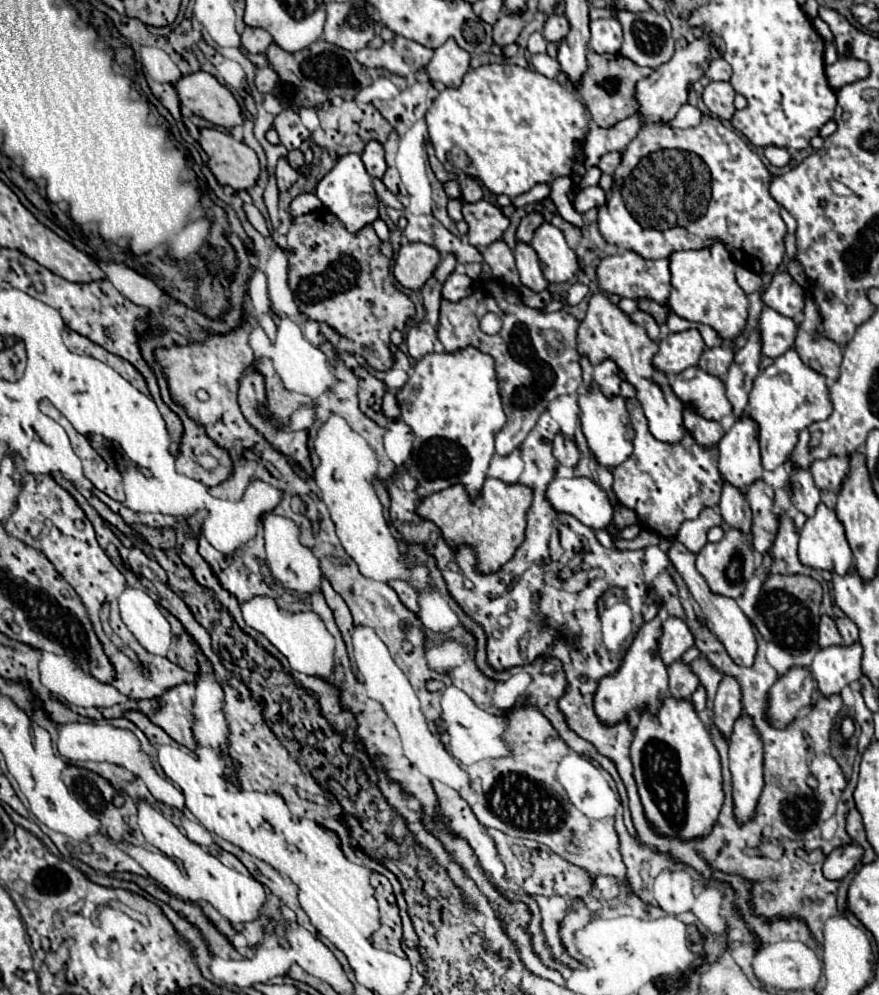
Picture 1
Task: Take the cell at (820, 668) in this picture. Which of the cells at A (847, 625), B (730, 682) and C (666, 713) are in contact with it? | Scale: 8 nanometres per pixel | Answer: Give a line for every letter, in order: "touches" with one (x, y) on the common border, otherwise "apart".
A: touches (850, 643)
B: apart
C: apart

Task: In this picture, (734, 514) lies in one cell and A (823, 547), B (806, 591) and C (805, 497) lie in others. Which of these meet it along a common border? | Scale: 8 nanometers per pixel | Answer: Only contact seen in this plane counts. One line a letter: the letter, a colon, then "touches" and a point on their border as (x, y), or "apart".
A: apart
B: apart
C: apart

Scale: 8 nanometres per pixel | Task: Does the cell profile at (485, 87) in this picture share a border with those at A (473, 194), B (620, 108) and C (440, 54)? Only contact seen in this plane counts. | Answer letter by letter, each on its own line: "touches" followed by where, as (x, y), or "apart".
A: touches (472, 177)
B: touches (582, 102)
C: touches (461, 82)

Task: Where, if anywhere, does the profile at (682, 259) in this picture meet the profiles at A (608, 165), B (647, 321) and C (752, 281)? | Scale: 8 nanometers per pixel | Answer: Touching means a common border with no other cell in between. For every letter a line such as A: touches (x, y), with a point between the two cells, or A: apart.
A: apart
B: apart
C: touches (738, 283)

